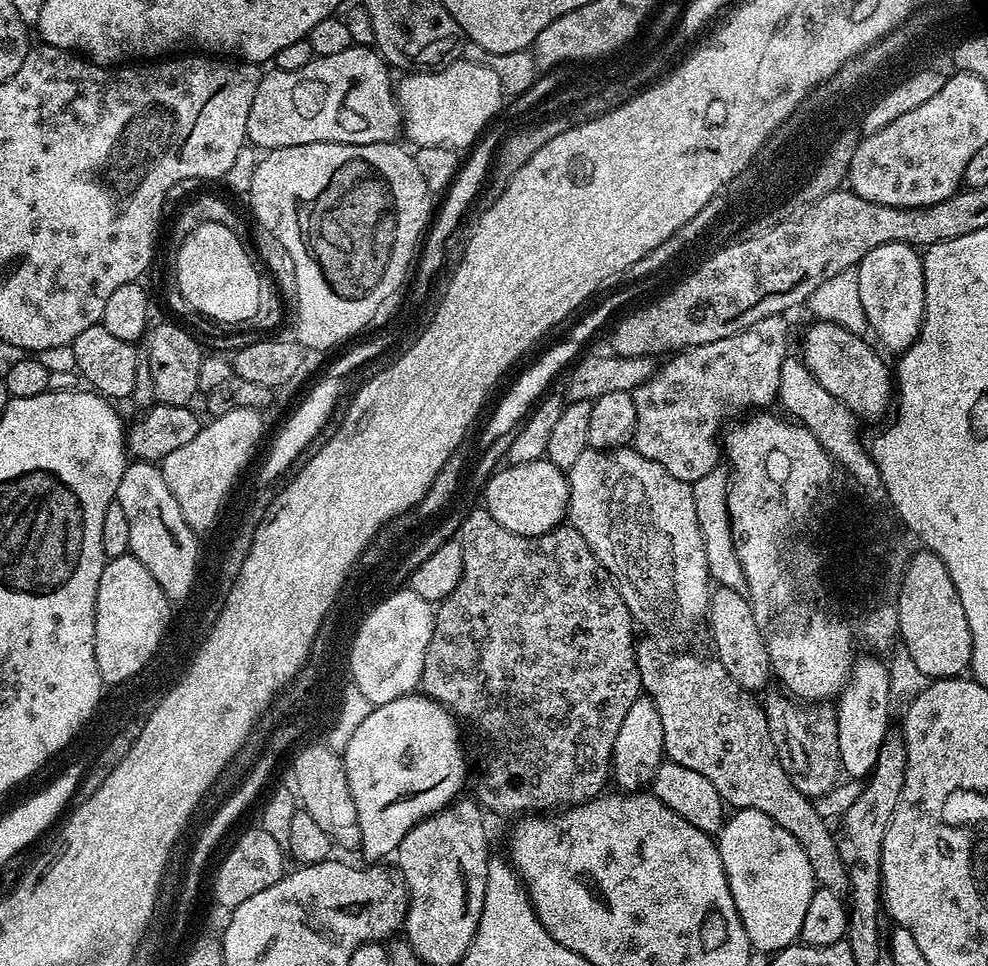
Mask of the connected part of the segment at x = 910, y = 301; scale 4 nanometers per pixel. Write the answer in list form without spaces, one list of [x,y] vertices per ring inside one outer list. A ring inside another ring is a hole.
[[[892,240],[870,249],[860,259],[854,275],[860,308],[877,338],[886,347],[893,348],[893,353],[906,351],[920,339],[920,327],[924,325],[924,261],[921,253],[911,244]]]

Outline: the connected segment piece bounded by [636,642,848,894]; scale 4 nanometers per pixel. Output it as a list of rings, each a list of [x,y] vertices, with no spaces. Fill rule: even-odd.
[[[640,642],[636,646],[636,661],[643,691],[651,696],[662,718],[665,757],[678,762],[678,766],[686,766],[686,770],[698,770],[702,778],[710,778],[725,805],[736,810],[762,810],[762,814],[774,818],[806,850],[817,885],[847,893],[848,875],[842,858],[838,858],[833,829],[828,829],[815,808],[817,805],[794,786],[778,762],[761,701],[730,678],[716,658],[707,660],[692,652],[659,656],[654,645]]]

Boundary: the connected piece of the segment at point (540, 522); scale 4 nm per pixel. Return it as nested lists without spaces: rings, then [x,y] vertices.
[[[548,459],[531,460],[525,464],[508,464],[494,471],[482,488],[484,494],[483,507],[506,530],[519,536],[541,536],[551,528],[559,528],[565,523],[568,515],[568,478],[565,469],[554,466]]]

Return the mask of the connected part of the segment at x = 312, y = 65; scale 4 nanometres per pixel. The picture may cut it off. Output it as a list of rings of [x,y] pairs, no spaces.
[[[351,46],[338,54],[317,56],[302,66],[302,70],[271,71],[261,75],[254,102],[250,102],[246,140],[257,149],[307,144],[387,144],[401,135],[402,117],[396,102],[393,73],[379,51],[371,47]]]

